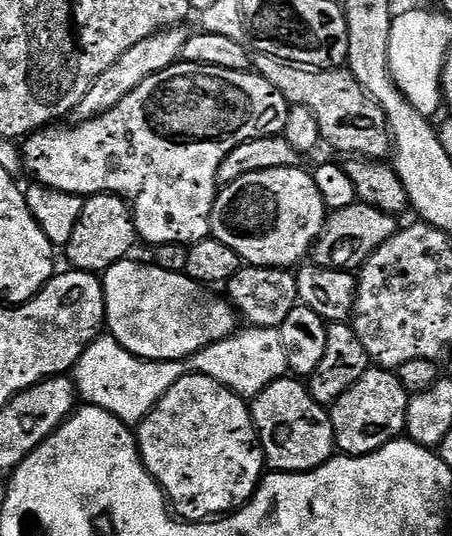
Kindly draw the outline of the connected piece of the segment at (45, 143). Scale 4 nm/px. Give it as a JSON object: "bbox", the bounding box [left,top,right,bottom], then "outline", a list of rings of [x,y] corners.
{"bbox":[20,61,291,247],"outline":[[[179,61],[173,63],[168,69],[148,77],[132,93],[128,93],[128,97],[124,97],[124,101],[120,101],[120,105],[108,109],[102,115],[97,115],[95,119],[83,119],[75,122],[73,124],[75,127],[47,125],[41,131],[35,131],[33,135],[27,135],[20,147],[22,166],[25,174],[27,176],[31,175],[29,178],[33,182],[43,183],[44,186],[52,189],[60,189],[64,193],[72,193],[83,197],[92,195],[120,196],[121,199],[130,204],[134,212],[134,229],[141,242],[143,239],[144,242],[150,243],[149,245],[154,247],[168,245],[169,243],[189,245],[198,243],[201,239],[211,238],[210,218],[220,190],[218,170],[224,159],[228,157],[228,153],[232,153],[232,149],[236,149],[236,145],[244,145],[244,141],[249,139],[281,135],[284,125],[288,121],[290,108],[291,106],[286,102],[286,98],[280,93],[276,93],[276,89],[272,89],[272,85],[268,85],[268,81],[264,81],[264,77],[260,77],[253,70],[233,71],[232,69],[220,69],[203,63],[183,63]]]}

